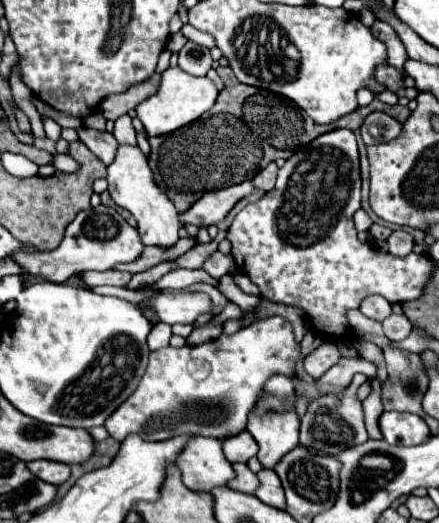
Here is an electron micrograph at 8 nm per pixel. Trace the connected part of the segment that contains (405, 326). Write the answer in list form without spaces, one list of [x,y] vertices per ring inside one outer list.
[[[392,314],[392,316],[388,316],[382,322],[382,326],[384,326],[384,334],[392,342],[404,340],[410,334],[410,330],[412,330],[412,324],[410,324],[410,320],[404,314]]]

